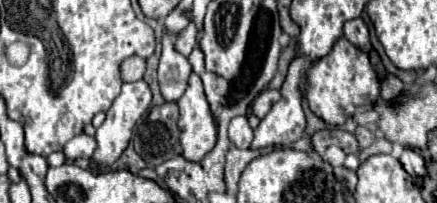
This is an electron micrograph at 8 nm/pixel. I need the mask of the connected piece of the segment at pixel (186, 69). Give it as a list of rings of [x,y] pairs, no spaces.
[[[164,30],[162,56],[160,56],[160,68],[158,68],[158,82],[160,82],[164,100],[176,102],[186,90],[190,74],[192,74],[192,66],[188,58],[174,48],[172,34]]]

